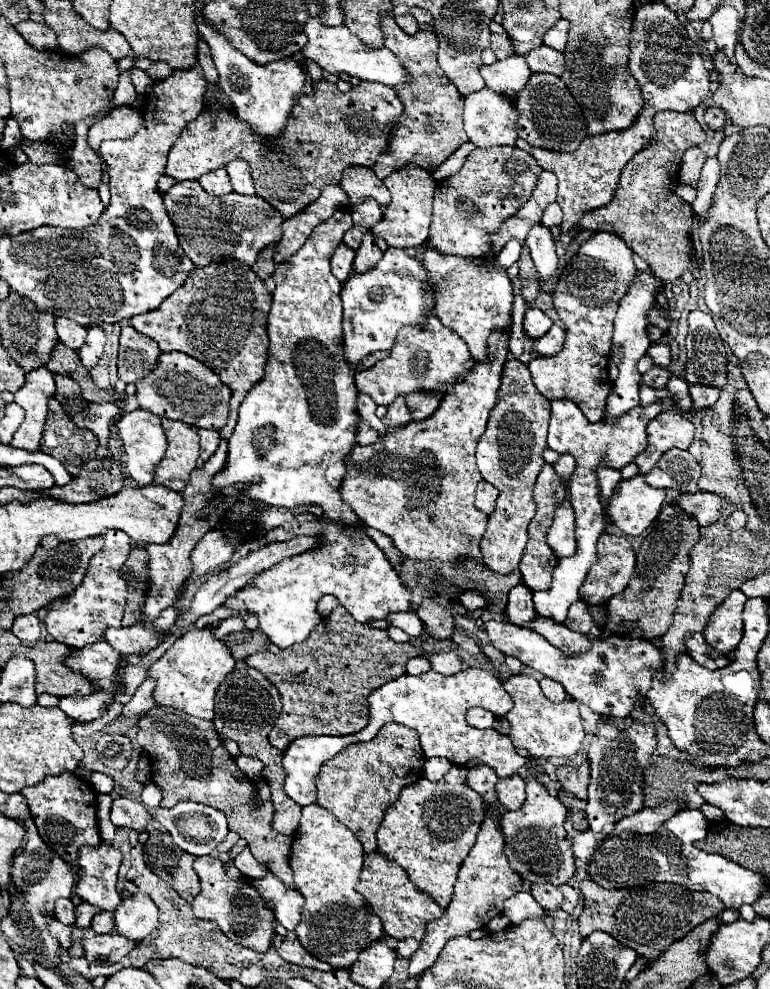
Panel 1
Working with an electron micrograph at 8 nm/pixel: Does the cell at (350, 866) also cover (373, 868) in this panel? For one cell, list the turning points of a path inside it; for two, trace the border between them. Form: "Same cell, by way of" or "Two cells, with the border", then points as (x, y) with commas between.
Two cells, with the border (365, 851), (363, 868), (360, 872), (360, 879), (356, 884), (356, 892), (365, 898), (369, 907), (372, 907), (374, 914), (380, 918), (385, 935)

